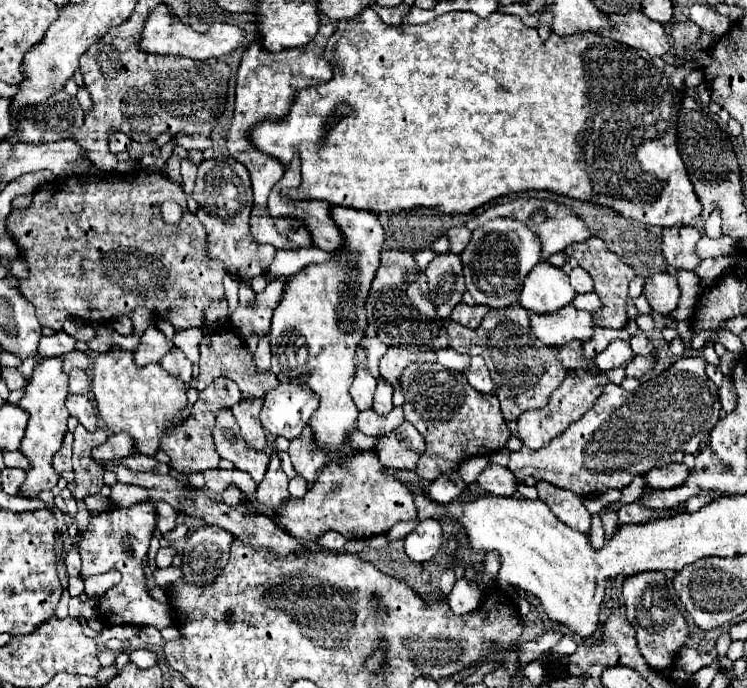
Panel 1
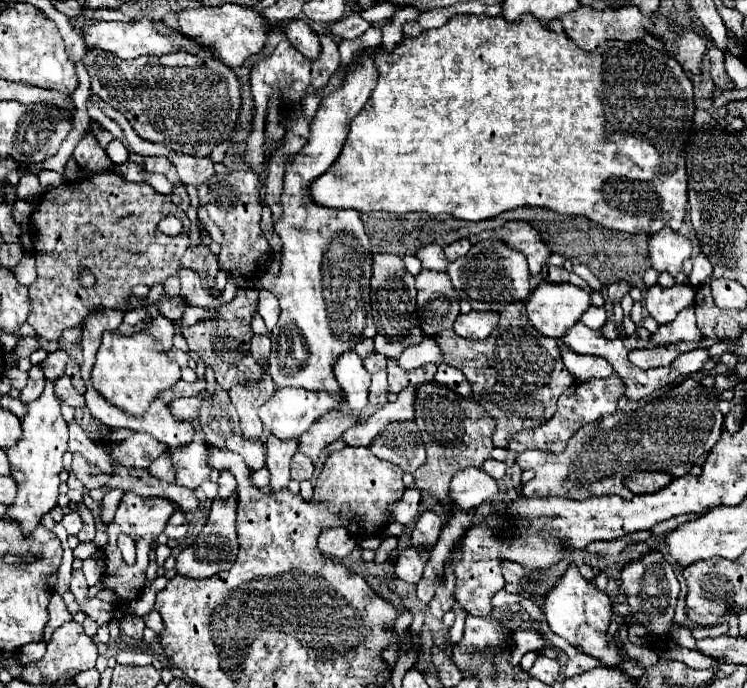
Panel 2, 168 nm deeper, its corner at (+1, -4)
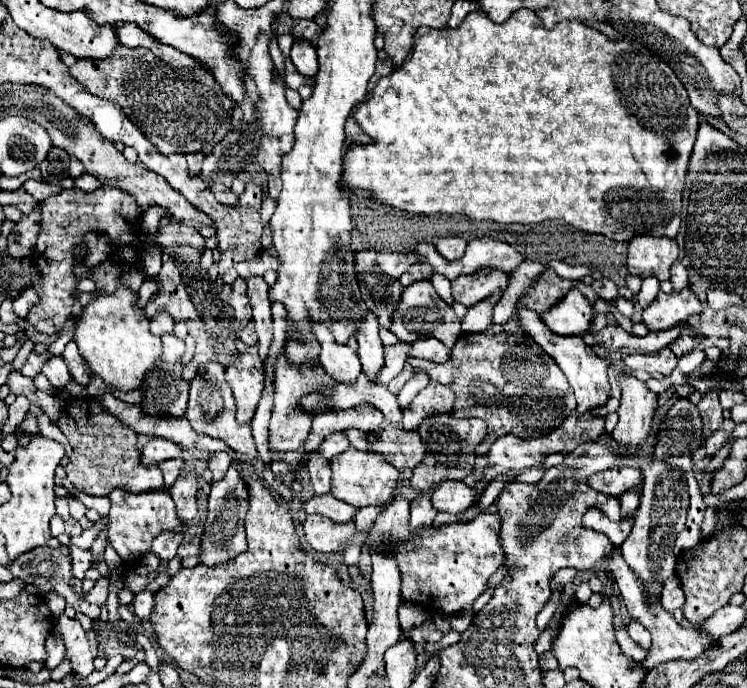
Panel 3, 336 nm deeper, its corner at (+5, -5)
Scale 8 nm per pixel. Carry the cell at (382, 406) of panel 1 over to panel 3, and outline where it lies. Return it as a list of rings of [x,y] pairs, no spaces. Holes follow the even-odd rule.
[[[368,312],[364,318],[364,324],[356,330],[356,340],[358,340],[358,356],[362,360],[362,372],[364,376],[374,384],[374,378],[384,366],[384,356],[382,356],[382,340],[380,340],[380,324],[378,318]]]

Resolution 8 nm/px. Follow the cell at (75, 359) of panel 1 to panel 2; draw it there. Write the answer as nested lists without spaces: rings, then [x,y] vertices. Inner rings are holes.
[[[54,351],[54,353],[50,353],[40,365],[42,365],[42,369],[44,369],[46,379],[56,381],[56,379],[60,379],[60,377],[64,375],[66,363],[68,363],[68,353],[66,353],[66,351]]]

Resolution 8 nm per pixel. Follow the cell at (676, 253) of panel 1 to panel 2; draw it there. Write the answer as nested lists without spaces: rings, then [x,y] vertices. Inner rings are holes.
[[[664,227],[652,235],[648,255],[656,271],[668,271],[676,275],[682,271],[684,259],[692,255],[692,243],[688,237],[672,231],[670,227]]]

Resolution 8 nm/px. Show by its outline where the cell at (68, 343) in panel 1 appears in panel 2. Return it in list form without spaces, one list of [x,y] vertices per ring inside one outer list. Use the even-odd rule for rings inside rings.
[[[32,365],[32,369],[28,371],[28,385],[22,389],[22,395],[20,395],[20,401],[26,403],[26,401],[34,401],[40,397],[40,393],[44,391],[44,373],[38,365]]]

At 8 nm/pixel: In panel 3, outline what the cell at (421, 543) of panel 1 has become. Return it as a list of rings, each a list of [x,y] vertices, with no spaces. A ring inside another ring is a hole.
[[[422,494],[422,496],[416,496],[412,502],[410,502],[410,526],[412,530],[420,530],[422,526],[430,526],[436,518],[436,510],[430,506],[430,496]]]

